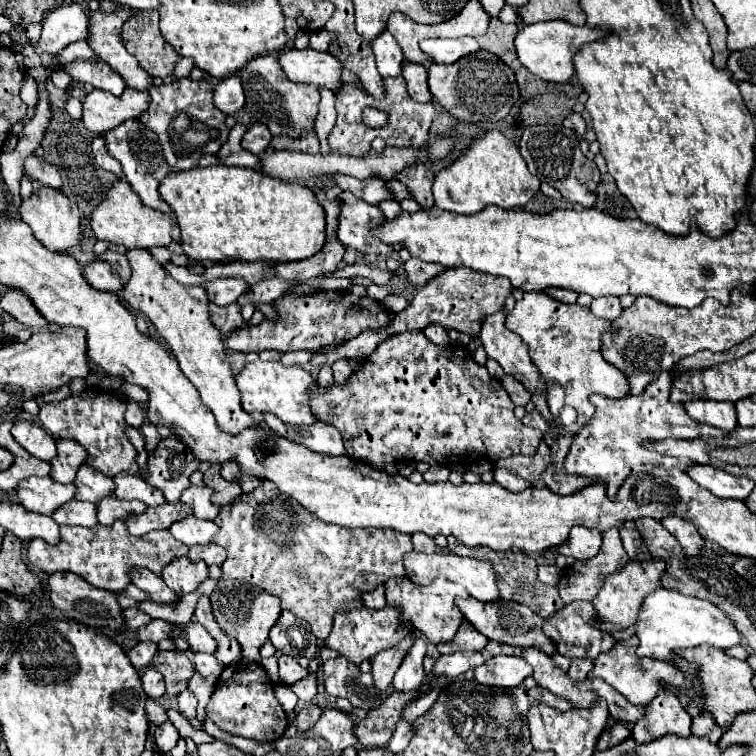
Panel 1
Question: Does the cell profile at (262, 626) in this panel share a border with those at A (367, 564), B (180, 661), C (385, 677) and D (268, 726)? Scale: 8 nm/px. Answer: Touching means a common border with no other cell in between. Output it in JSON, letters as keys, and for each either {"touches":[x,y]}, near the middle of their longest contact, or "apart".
{"A":{"touches":[256,586]},"B":"apart","C":"apart","D":{"touches":[250,661]}}

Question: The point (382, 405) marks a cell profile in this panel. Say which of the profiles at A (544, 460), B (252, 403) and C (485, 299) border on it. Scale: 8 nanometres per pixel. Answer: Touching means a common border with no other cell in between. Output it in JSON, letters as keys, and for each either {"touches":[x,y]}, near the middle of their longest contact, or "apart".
{"A":{"touches":[520,454]},"B":{"touches":[309,403]},"C":{"touches":[386,338]}}

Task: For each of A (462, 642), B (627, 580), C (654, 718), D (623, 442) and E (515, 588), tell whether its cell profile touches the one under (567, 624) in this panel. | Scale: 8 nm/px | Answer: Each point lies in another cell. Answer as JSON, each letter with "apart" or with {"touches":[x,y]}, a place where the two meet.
{"A":"apart","B":{"touches":[595,619]},"C":"apart","D":"apart","E":{"touches":[554,612]}}

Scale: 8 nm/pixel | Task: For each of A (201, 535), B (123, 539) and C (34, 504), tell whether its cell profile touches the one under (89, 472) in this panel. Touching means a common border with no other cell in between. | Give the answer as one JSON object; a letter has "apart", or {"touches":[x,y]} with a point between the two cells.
{"A":"apart","B":"apart","C":{"touches":[75,489]}}

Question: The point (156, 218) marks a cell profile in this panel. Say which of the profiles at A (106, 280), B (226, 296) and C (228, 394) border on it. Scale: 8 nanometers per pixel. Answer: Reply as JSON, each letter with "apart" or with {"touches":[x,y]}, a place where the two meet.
{"A":"apart","B":"apart","C":{"touches":[139,248]}}

